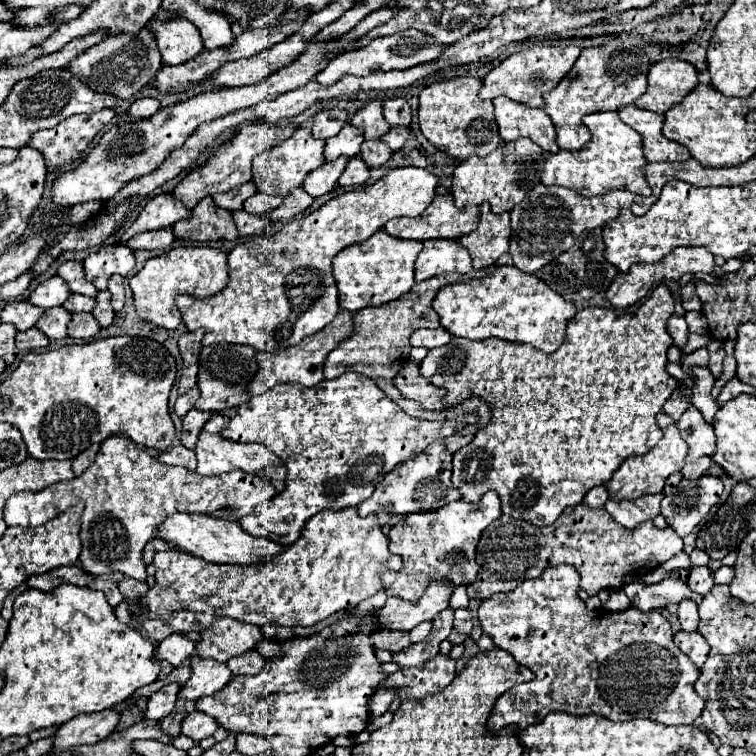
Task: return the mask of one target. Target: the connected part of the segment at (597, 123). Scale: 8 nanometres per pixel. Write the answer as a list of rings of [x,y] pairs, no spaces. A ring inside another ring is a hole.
[[[594,112],[582,118],[584,126],[590,130],[592,138],[586,146],[582,146],[580,150],[558,150],[556,154],[544,152],[544,164],[540,166],[540,182],[546,186],[564,186],[570,188],[582,196],[598,196],[598,194],[608,194],[612,190],[628,190],[640,196],[648,196],[650,194],[650,186],[644,178],[644,164],[646,158],[642,154],[642,146],[640,146],[640,134],[636,134],[636,130],[632,130],[630,126],[626,126],[624,122],[620,122],[620,118],[616,118],[616,112]]]

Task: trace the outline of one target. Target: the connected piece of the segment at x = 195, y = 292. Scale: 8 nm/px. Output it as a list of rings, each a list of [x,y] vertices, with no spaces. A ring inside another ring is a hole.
[[[206,246],[172,248],[146,260],[144,268],[130,278],[130,290],[134,294],[134,306],[142,320],[156,326],[174,330],[180,324],[180,312],[176,310],[176,296],[190,294],[194,298],[210,298],[222,292],[228,284],[228,258],[226,252]]]

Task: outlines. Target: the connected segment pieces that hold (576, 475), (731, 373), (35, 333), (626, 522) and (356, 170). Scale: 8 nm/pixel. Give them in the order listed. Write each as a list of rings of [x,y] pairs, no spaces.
[[[660,284],[654,288],[652,294],[638,306],[634,308],[634,312],[626,312],[626,310],[614,310],[614,308],[598,308],[598,306],[588,306],[584,310],[580,310],[566,326],[566,338],[564,338],[564,344],[552,352],[552,354],[544,354],[540,350],[532,350],[532,346],[516,346],[512,342],[500,342],[498,338],[486,338],[484,342],[480,340],[462,340],[462,338],[452,338],[452,342],[448,346],[440,346],[440,348],[432,348],[428,350],[422,366],[420,366],[420,374],[432,382],[434,386],[438,388],[444,388],[446,390],[446,396],[444,396],[444,406],[447,408],[458,406],[467,399],[472,397],[480,398],[482,402],[488,404],[490,412],[492,412],[492,420],[486,428],[478,430],[478,436],[474,436],[474,440],[458,450],[454,454],[454,470],[452,470],[452,484],[454,488],[460,492],[460,500],[464,502],[478,502],[478,498],[484,496],[484,492],[488,490],[494,490],[500,500],[502,500],[502,512],[512,516],[512,518],[520,518],[520,520],[526,520],[530,524],[534,524],[536,528],[542,528],[542,526],[550,526],[554,524],[554,520],[566,510],[566,508],[574,508],[578,504],[582,504],[586,492],[594,486],[600,486],[604,484],[612,474],[614,470],[632,454],[644,454],[648,450],[652,450],[658,440],[662,438],[662,432],[660,432],[660,426],[656,424],[656,414],[662,410],[664,402],[670,398],[672,390],[676,388],[676,380],[666,372],[666,350],[670,348],[672,344],[672,338],[666,330],[666,320],[674,314],[674,298],[670,294],[670,290]]]
[[[726,356],[724,362],[722,362],[722,374],[716,378],[716,384],[714,384],[714,388],[712,388],[712,398],[714,398],[714,400],[718,398],[722,386],[724,386],[728,380],[732,380],[734,376],[736,376],[736,362],[734,362],[734,356]]]
[[[38,328],[26,330],[26,332],[18,332],[16,334],[16,348],[18,350],[32,350],[32,348],[46,348],[50,342],[46,338],[44,332],[40,332]]]
[[[658,492],[658,494],[648,494],[648,496],[640,496],[636,500],[608,500],[606,502],[606,510],[608,514],[618,520],[622,526],[626,528],[632,528],[632,526],[638,526],[640,522],[646,522],[646,520],[654,520],[658,514],[660,514],[660,502],[664,498],[664,492]]]
[[[354,156],[346,170],[342,172],[338,184],[344,188],[354,188],[354,186],[362,186],[366,180],[370,178],[370,168],[364,164],[364,160],[360,156]]]

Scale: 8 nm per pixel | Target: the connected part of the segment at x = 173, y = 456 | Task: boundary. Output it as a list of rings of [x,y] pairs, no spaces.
[[[174,446],[168,448],[166,452],[162,452],[158,456],[158,460],[162,464],[172,464],[172,466],[184,466],[188,470],[196,470],[196,454],[194,450],[188,450],[184,446]]]

